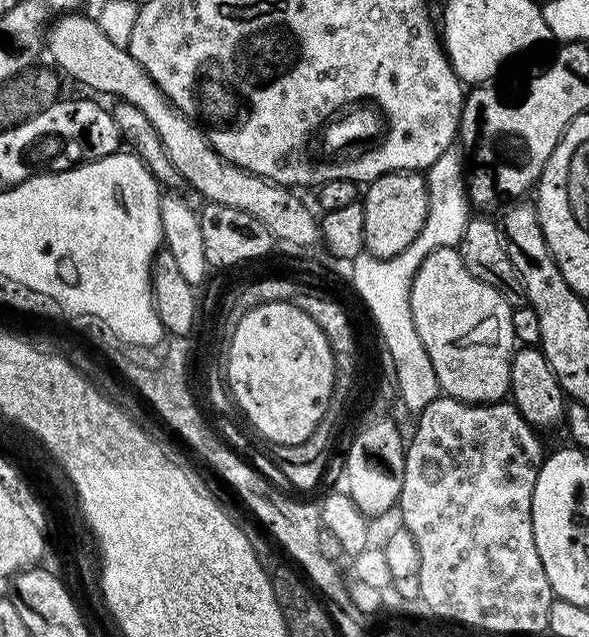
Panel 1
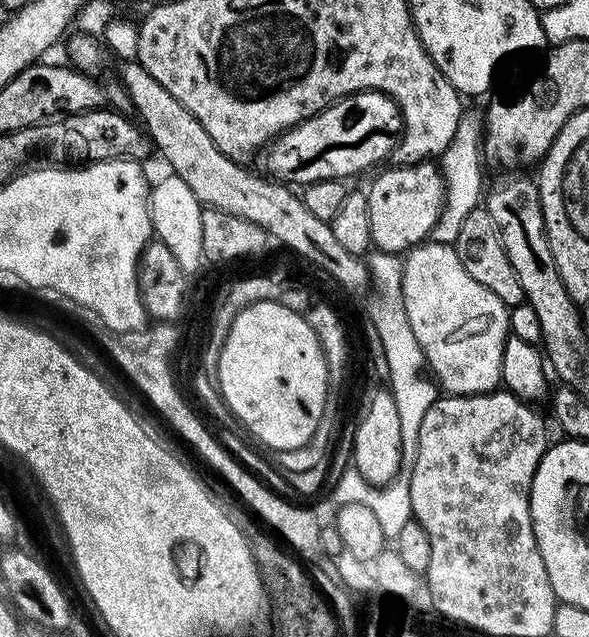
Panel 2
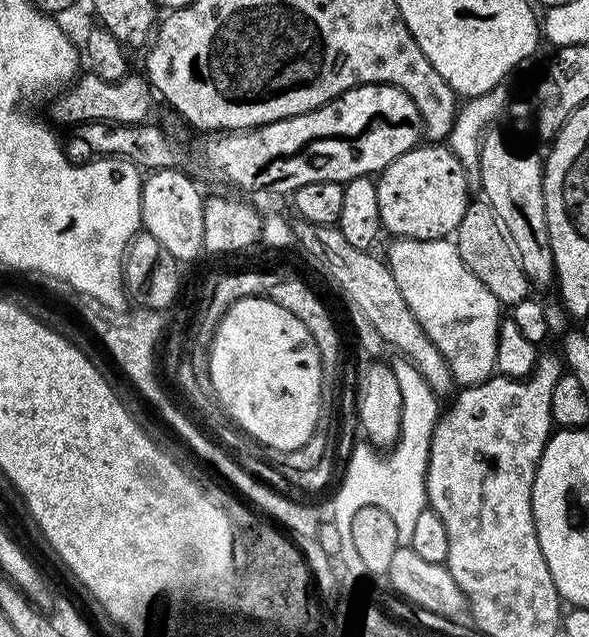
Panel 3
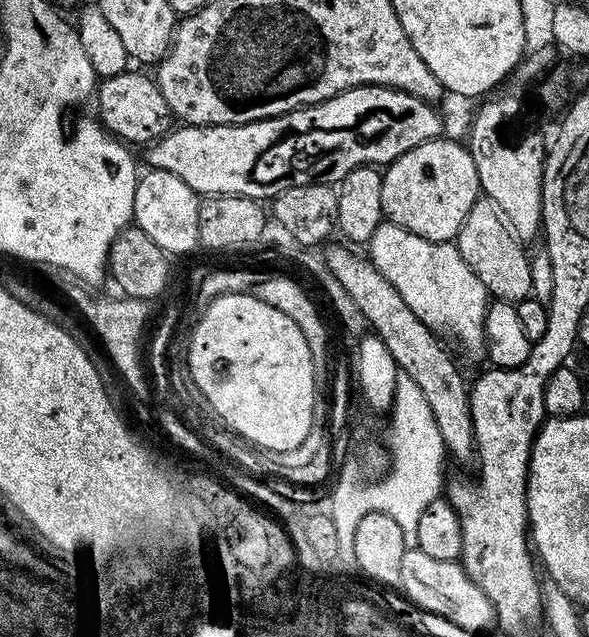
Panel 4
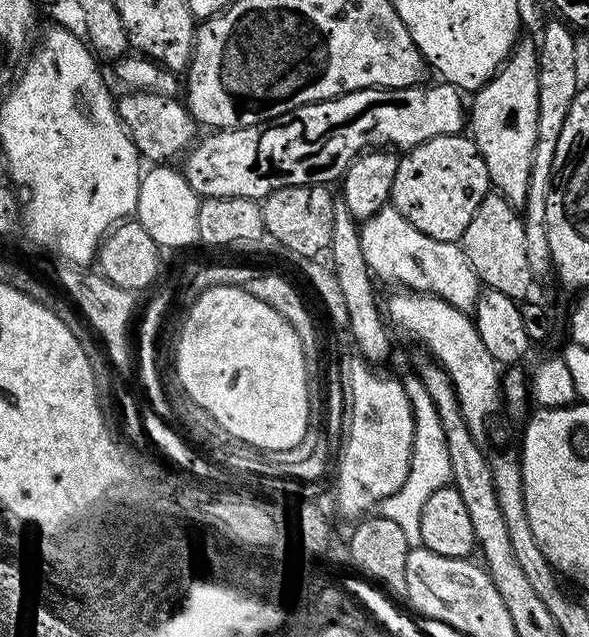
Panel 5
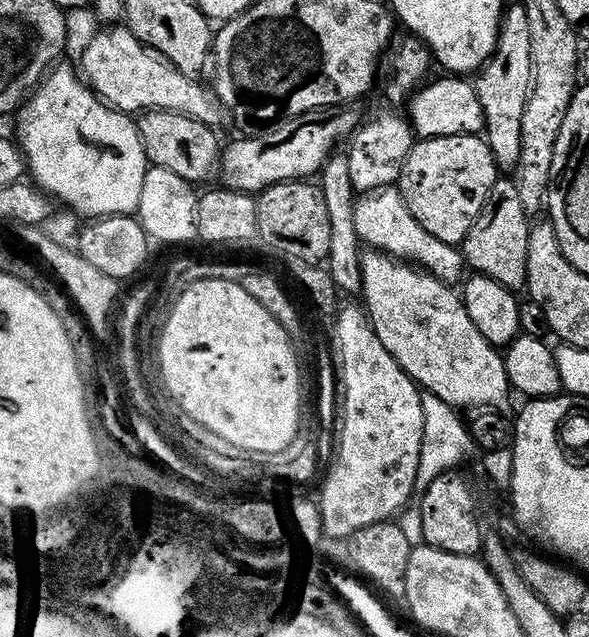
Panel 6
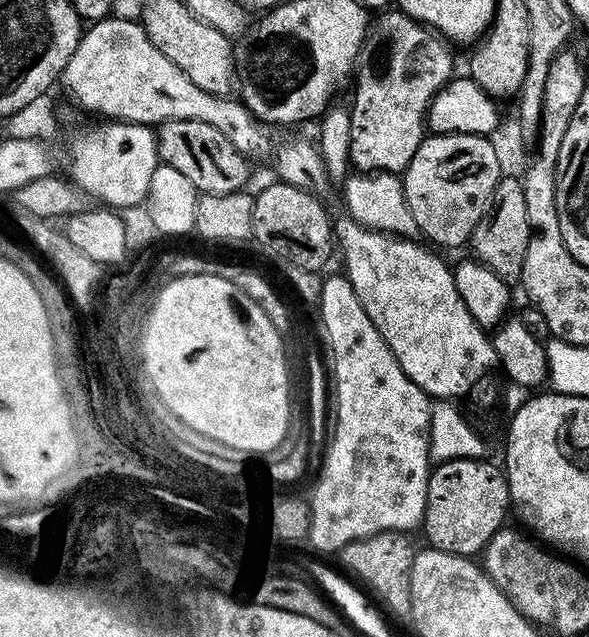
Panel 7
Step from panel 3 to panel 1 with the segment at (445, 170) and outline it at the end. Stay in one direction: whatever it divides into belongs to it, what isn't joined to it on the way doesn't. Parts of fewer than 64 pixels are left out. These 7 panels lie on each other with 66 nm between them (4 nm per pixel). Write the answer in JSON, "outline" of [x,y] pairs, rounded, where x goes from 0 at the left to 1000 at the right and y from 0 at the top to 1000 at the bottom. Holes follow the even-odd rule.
{"outline":[[[659,270],[623,290],[615,308],[618,322],[618,388],[630,400],[645,408],[688,396],[703,380],[703,374],[720,359],[720,345],[727,341],[727,286],[713,270]]]}

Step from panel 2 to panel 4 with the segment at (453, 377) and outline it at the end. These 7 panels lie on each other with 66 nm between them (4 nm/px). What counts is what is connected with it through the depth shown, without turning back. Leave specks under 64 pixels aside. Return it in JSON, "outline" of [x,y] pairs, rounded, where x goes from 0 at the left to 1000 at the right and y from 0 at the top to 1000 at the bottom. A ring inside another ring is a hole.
{"outline":[[[649,349],[632,370],[630,389],[633,418],[657,436],[669,455],[676,455],[676,462],[683,462],[689,480],[710,493],[725,515],[756,529],[769,527],[795,559],[823,557],[822,501],[832,466],[825,449],[812,443],[805,424],[784,411],[784,399],[772,381],[730,380],[723,374],[710,374],[710,367],[696,367],[696,361],[683,355]]]}

